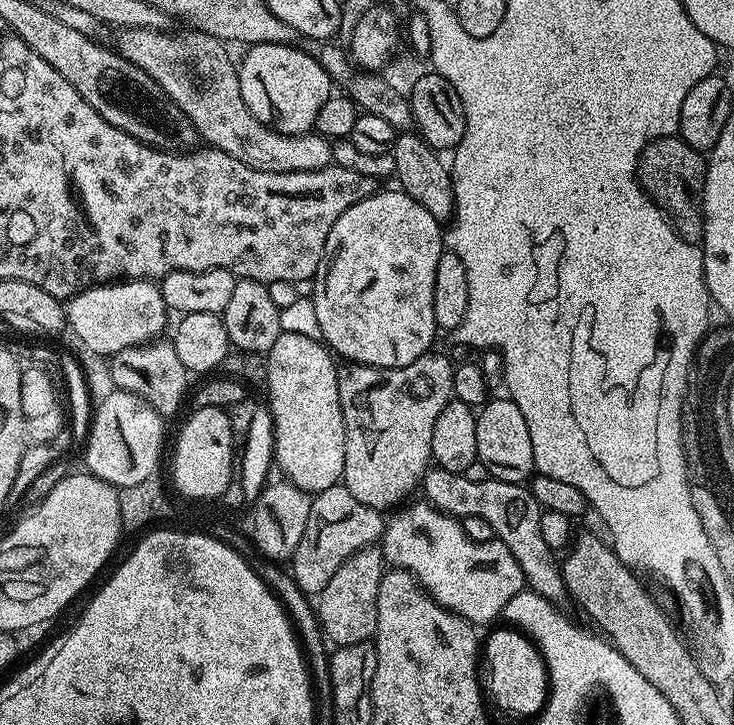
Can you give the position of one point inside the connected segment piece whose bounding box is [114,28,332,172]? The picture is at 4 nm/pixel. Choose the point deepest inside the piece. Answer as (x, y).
(195, 71)

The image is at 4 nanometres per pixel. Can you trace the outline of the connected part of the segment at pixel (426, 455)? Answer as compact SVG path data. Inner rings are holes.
M429 350L410 363L409 366L402 366L400 368L372 367L369 364L353 364L348 362L337 369L339 405L342 406L344 422L344 475L342 483L344 487L350 490L350 494L358 502L361 502L362 505L370 506L376 511L384 512L386 508L394 505L394 507L397 507L400 503L403 503L404 501L402 500L415 486L417 489L421 485L424 474L430 467L434 424L442 412L442 407L446 406L453 399L453 374L455 369L451 359L445 353L442 355L435 352L434 350Z

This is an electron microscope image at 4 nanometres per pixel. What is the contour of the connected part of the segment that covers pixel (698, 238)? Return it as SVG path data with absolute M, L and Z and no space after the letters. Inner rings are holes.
M679 135L652 140L636 164L636 177L646 195L664 211L669 224L683 240L697 246L704 243L704 169L705 157Z

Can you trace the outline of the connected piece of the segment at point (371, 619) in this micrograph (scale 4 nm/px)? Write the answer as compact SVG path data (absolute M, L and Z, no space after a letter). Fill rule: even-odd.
M383 547L358 550L334 570L334 578L326 582L314 600L316 617L325 637L333 645L362 644L376 635L378 618L378 586L386 571Z

